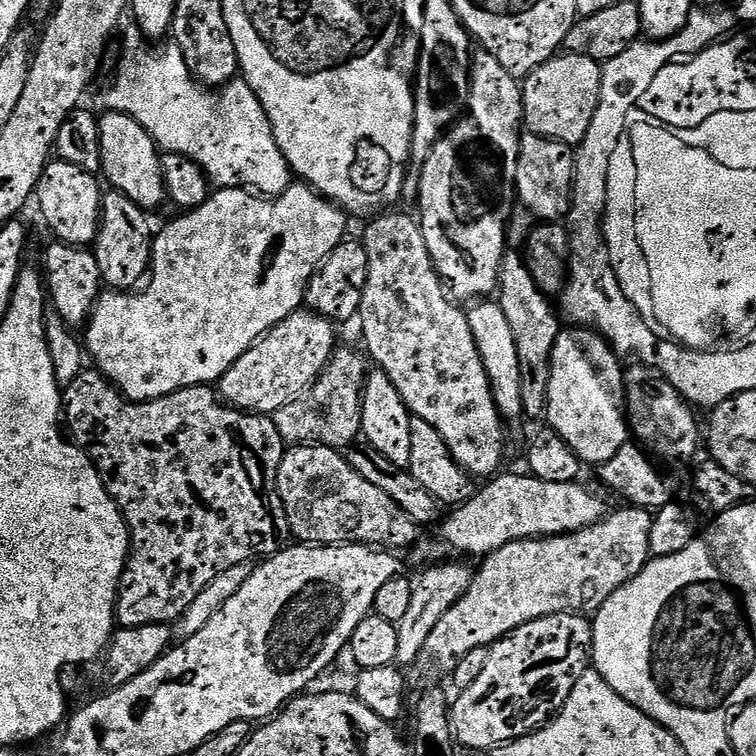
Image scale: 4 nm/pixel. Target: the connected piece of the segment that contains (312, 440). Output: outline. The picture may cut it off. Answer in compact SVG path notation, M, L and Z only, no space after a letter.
M337 347L319 378L301 396L294 398L294 402L274 413L276 429L285 445L315 444L321 448L343 450L361 439L364 387L370 375L370 364L365 353L360 352Z

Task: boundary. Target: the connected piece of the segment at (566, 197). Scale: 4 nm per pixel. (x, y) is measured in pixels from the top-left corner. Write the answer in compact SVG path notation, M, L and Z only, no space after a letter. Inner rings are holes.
M525 131L520 137L520 153L516 163L515 199L536 222L560 222L572 211L576 183L576 152L573 145Z

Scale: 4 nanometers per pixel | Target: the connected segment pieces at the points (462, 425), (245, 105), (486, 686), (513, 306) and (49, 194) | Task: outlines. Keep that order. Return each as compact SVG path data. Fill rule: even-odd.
M380 214L375 218L367 221L368 229L362 235L362 243L366 254L368 255L368 277L366 278L366 286L362 294L362 302L358 313L358 321L360 320L360 328L364 331L364 344L367 355L374 361L375 367L387 373L388 377L398 390L398 394L404 400L404 405L413 416L422 418L426 422L430 422L430 426L434 426L434 430L438 430L440 437L446 442L446 446L450 450L450 454L473 478L491 478L501 471L500 463L504 460L504 427L506 421L501 416L498 406L494 402L494 394L490 390L490 382L486 378L486 366L482 366L482 358L478 354L478 350L474 346L474 334L470 334L470 326L465 309L450 295L445 283L436 273L435 266L432 265L430 254L426 250L426 238L422 236L419 219L408 216L388 216L392 214Z
M134 24L129 25L124 34L116 77L113 78L112 85L100 96L101 102L104 103L103 111L121 112L137 120L142 130L150 134L157 149L190 158L217 189L242 188L264 198L283 194L288 185L293 183L294 173L274 138L274 130L270 126L267 114L262 110L262 102L258 102L252 87L243 78L233 78L221 87L224 88L221 92L203 92L200 89L203 87L186 66L184 52L179 44L168 42L152 47L154 49L147 46L150 47L143 32Z
M563 612L562 614L554 614L553 616L543 616L534 622L526 622L526 626L518 626L518 630L514 630L509 636L504 636L495 644L488 648L488 657L486 658L486 666L482 670L482 674L478 674L477 680L463 689L459 693L460 697L453 699L450 704L450 719L452 721L452 735L456 737L456 743L461 749L464 748L485 748L491 750L502 744L509 744L512 740L517 740L523 736L528 736L536 731L549 718L556 715L563 708L566 698L570 694L570 690L578 682L578 678L583 672L589 671L590 657L592 654L592 626L589 617L584 614L574 612Z
M512 250L505 251L500 267L498 303L514 330L514 342L518 346L518 362L522 366L522 402L524 416L545 415L548 407L548 387L552 377L552 347L562 330L562 323L552 309L553 301L534 282L525 257Z
M53 159L40 175L40 185L34 193L35 203L40 203L40 212L61 244L88 246L100 231L100 205L102 203L101 181L91 172L78 166L70 166L65 160Z

